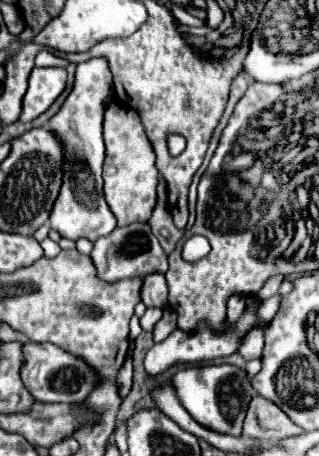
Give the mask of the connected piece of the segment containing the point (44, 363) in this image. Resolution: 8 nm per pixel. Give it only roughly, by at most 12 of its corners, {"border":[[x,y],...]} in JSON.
{"border":[[52,343],[24,345],[24,387],[80,403],[96,373]]}

